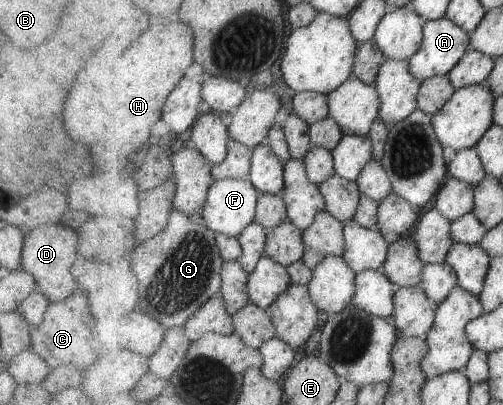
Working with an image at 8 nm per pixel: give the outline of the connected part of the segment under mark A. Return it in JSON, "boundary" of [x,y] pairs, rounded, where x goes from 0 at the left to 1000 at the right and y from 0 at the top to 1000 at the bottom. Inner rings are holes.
{"boundary":[[[887,42],[851,52],[849,62],[843,64],[841,111],[813,148],[819,183],[837,202],[865,188],[889,188],[899,170],[907,168],[907,158],[922,143],[922,133],[936,121],[936,99],[930,74],[922,74],[918,64],[911,64],[907,54],[899,54]]]}

